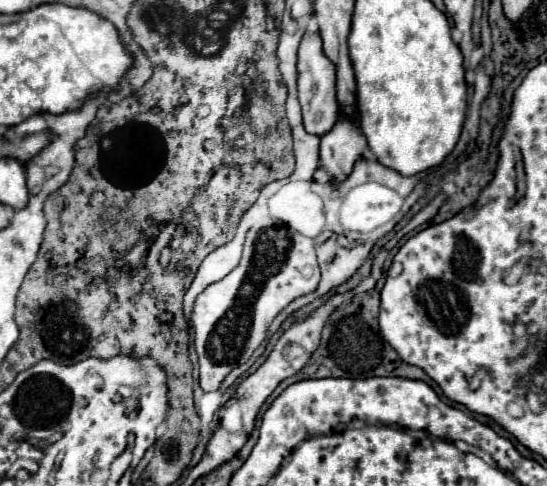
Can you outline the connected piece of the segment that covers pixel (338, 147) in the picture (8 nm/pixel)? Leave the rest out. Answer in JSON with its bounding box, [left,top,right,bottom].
[320,114,366,182]

